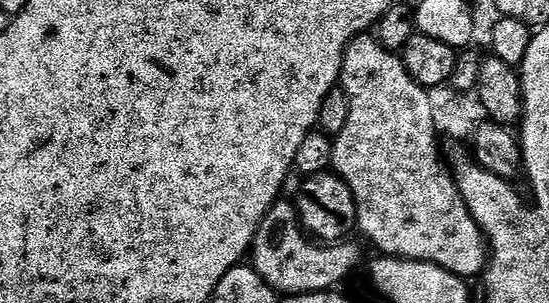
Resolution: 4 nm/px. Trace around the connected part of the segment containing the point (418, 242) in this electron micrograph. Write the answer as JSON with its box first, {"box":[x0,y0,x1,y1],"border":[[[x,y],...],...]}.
{"box":[331,34,489,278],"border":[[[364,34],[357,37],[344,50],[341,86],[345,90],[345,94],[349,94],[349,122],[345,122],[345,130],[341,130],[341,134],[334,137],[331,168],[342,178],[345,186],[349,186],[349,190],[353,190],[353,198],[357,206],[355,222],[358,235],[363,235],[376,248],[376,253],[385,256],[395,256],[399,260],[429,262],[464,278],[472,278],[471,276],[475,276],[475,278],[482,277],[489,264],[487,237],[484,236],[483,231],[477,226],[473,214],[469,214],[469,210],[463,201],[463,195],[459,193],[459,188],[455,183],[455,177],[449,171],[444,157],[439,157],[439,141],[441,140],[435,131],[432,109],[429,107],[428,89],[422,88],[417,82],[413,82],[409,70],[405,70],[402,59],[396,53],[390,52],[385,46],[381,46],[381,42],[376,40],[374,35],[371,34]]]}

